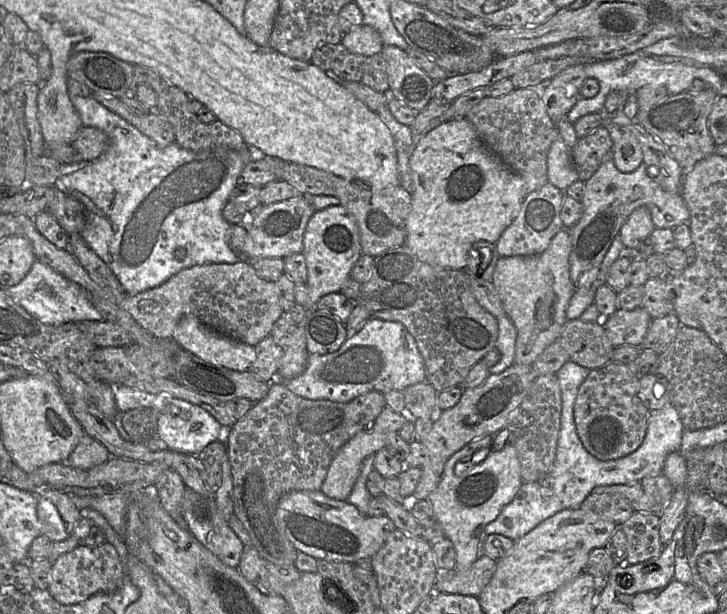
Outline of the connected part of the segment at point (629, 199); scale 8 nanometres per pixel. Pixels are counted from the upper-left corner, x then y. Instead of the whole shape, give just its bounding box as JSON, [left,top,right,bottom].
[567,151,689,285]

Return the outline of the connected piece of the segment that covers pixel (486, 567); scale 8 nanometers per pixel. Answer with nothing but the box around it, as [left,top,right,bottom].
[434,555,496,597]

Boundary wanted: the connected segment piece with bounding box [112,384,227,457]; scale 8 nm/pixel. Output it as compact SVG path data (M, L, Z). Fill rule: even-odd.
M123 384L112 386L114 386L114 398L119 411L126 412L143 407L151 408L155 412L158 420L156 435L169 449L200 457L204 448L210 443L219 440L226 444L227 429L224 429L211 414L201 407L168 393L151 394ZM182 413L188 413L189 419L185 420L181 416Z

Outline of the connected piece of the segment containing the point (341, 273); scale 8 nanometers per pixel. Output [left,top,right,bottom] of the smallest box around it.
[303,205,363,310]

